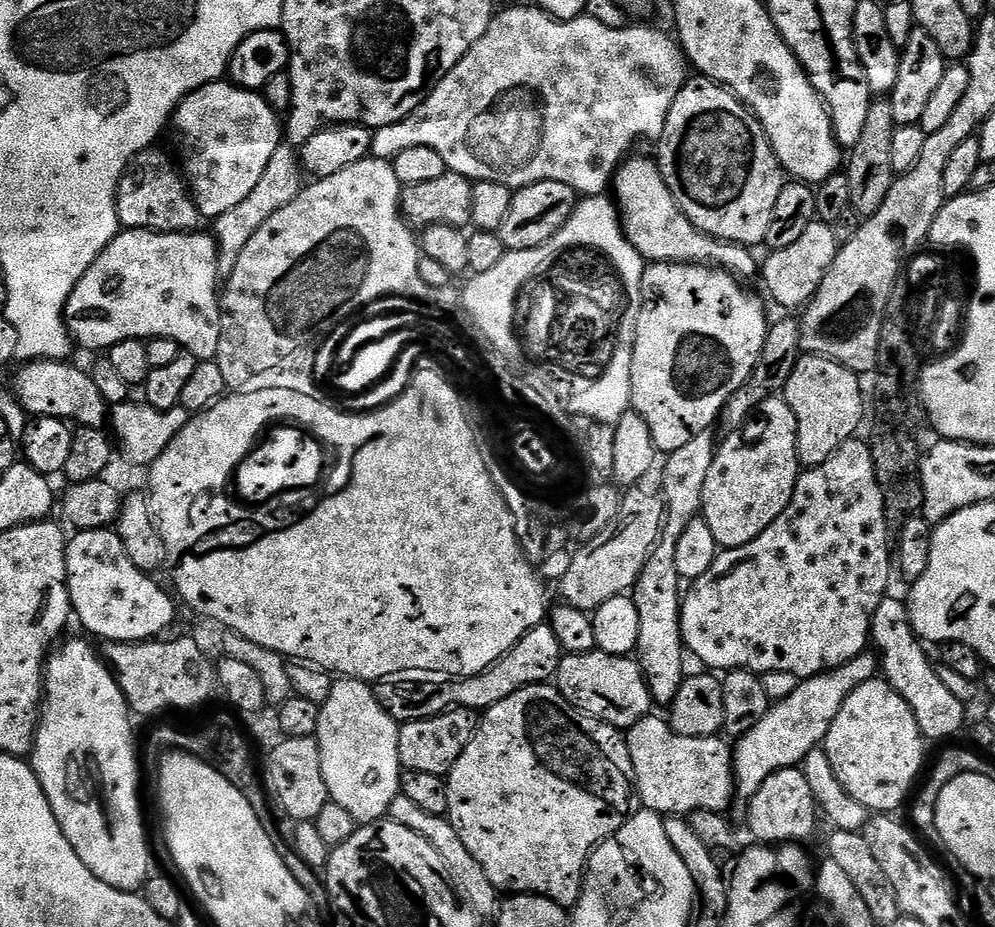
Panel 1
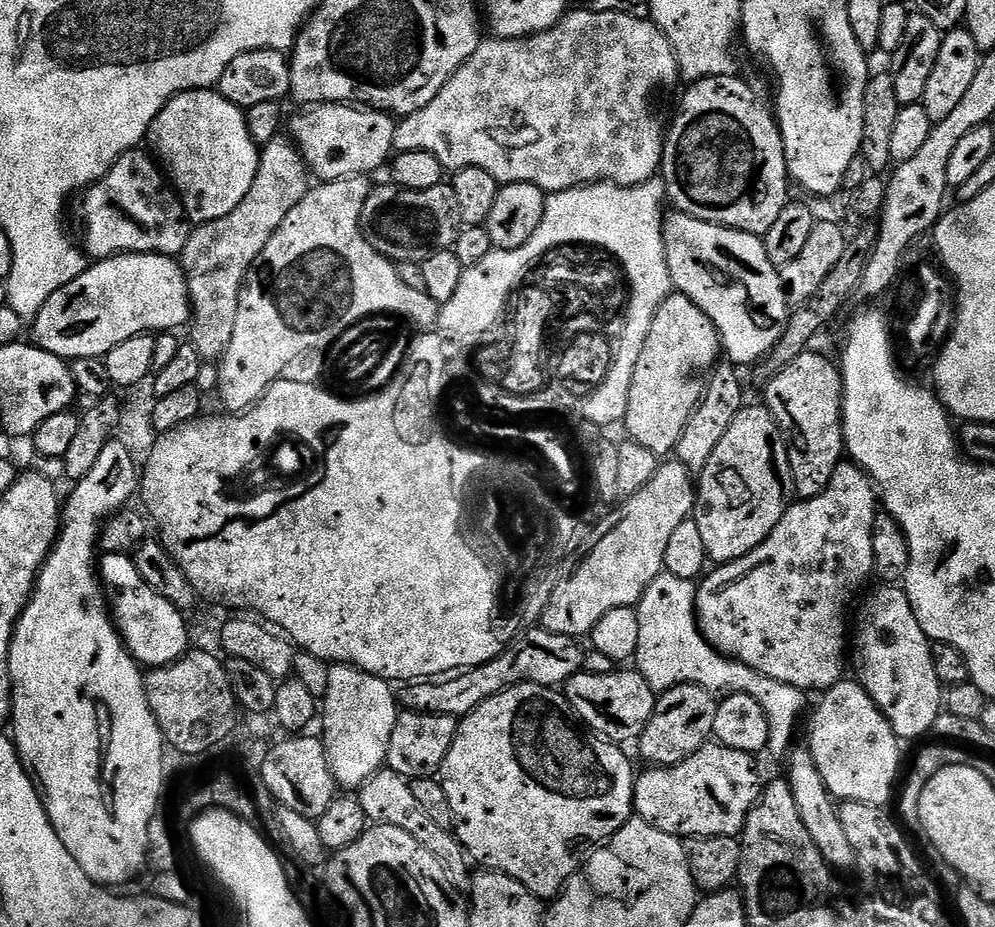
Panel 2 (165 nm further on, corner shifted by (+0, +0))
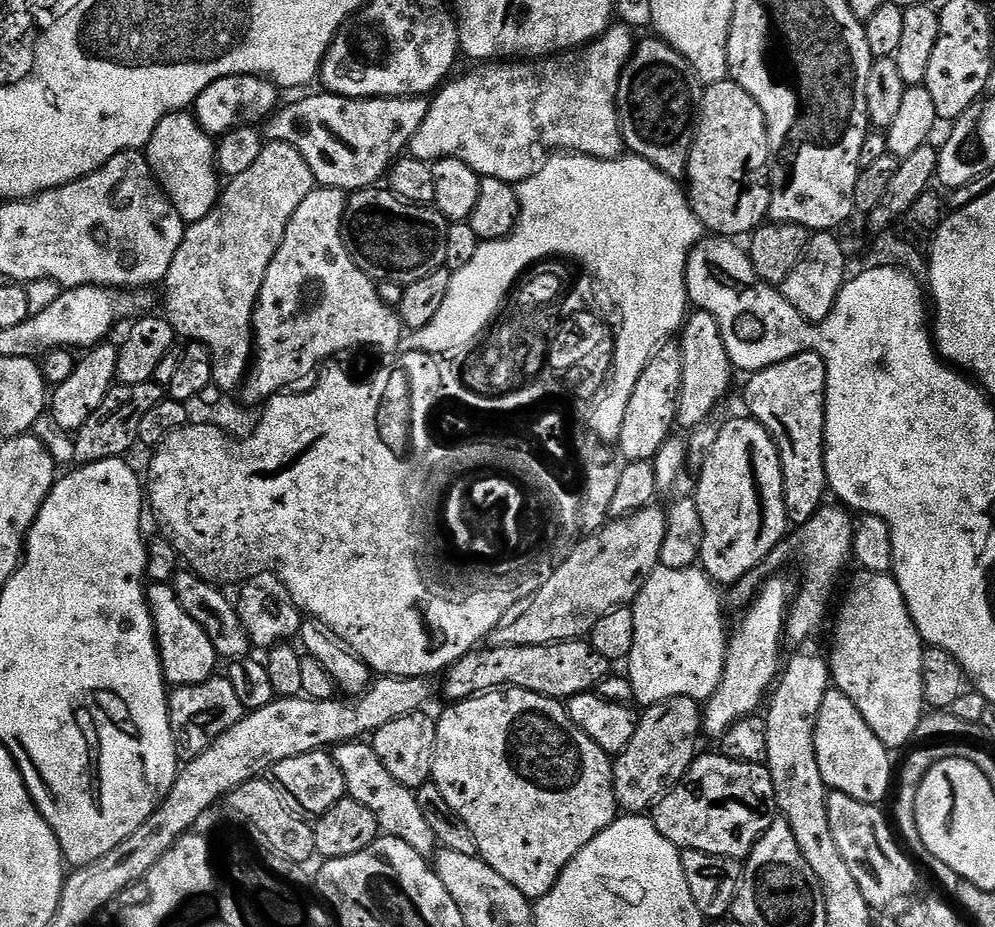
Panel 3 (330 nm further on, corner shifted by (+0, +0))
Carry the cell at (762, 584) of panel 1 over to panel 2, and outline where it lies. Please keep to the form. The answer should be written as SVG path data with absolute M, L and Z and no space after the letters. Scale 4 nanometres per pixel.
M851 462L839 464L822 494L789 503L782 522L750 554L713 567L713 572L709 571L699 581L696 624L708 645L729 660L750 666L758 674L766 674L766 678L802 688L805 693L823 694L834 687L845 675L844 647L850 644L848 611L864 583L873 579L876 571L874 522L877 515L878 493L868 473Z

